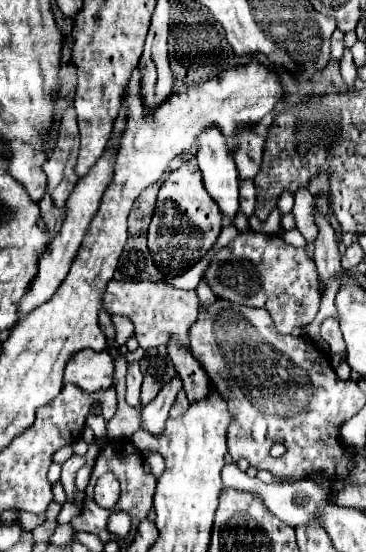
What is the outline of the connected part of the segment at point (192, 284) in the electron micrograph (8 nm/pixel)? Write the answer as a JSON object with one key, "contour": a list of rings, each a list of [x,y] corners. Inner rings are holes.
{"contour":[[[204,258],[200,264],[194,264],[194,266],[190,266],[190,270],[186,272],[186,274],[182,274],[182,276],[176,276],[174,280],[170,280],[172,284],[176,284],[176,288],[182,288],[182,290],[196,290],[196,286],[198,286],[198,282],[200,282],[200,276],[202,276],[202,272],[206,270],[206,266],[210,264],[210,258]]]}

